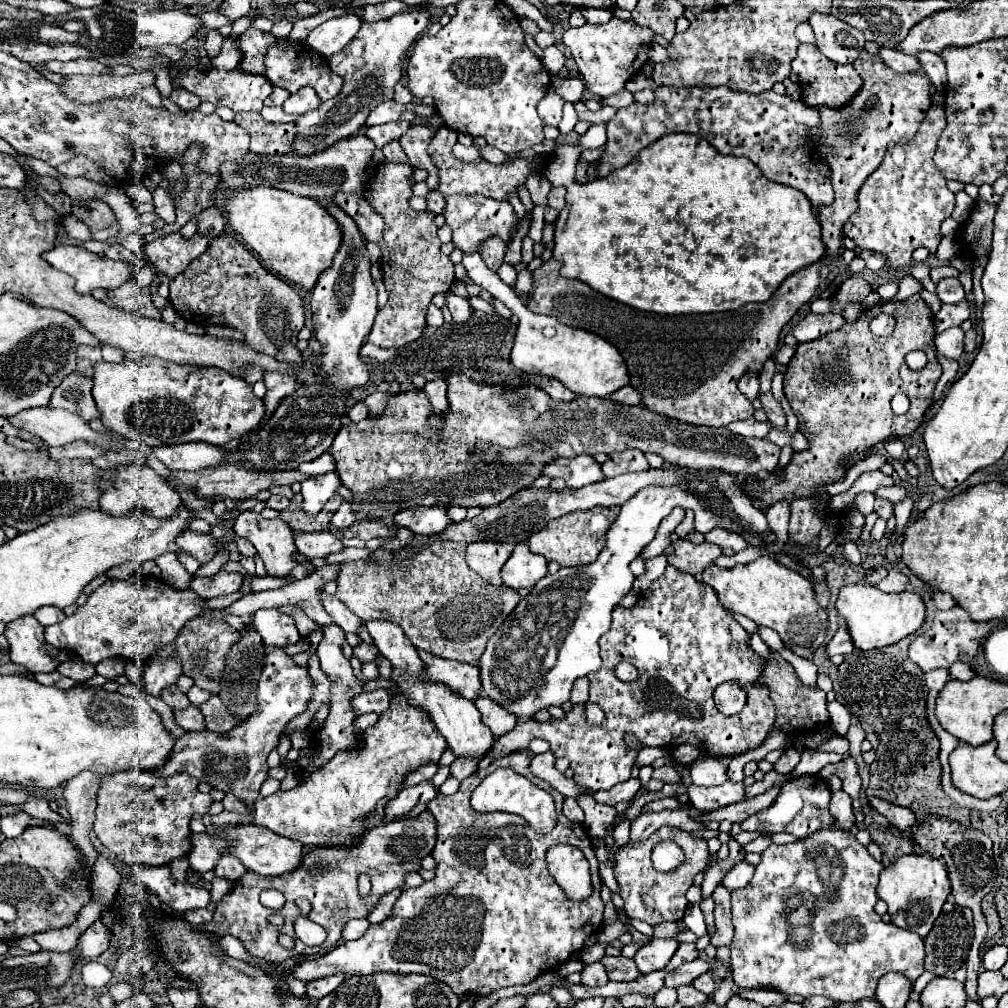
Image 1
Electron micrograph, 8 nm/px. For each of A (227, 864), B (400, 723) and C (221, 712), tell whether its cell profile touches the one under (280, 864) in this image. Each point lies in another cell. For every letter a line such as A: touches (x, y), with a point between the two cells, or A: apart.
A: touches (235, 857)
B: touches (280, 834)
C: apart

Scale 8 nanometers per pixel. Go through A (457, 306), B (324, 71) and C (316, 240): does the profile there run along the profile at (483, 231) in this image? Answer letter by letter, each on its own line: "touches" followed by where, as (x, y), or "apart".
A: apart
B: apart
C: apart

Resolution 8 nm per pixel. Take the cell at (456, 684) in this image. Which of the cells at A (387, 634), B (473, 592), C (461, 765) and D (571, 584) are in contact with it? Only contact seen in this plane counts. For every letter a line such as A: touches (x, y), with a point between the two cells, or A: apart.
A: touches (440, 682)
B: touches (447, 658)
C: apart
D: touches (479, 675)

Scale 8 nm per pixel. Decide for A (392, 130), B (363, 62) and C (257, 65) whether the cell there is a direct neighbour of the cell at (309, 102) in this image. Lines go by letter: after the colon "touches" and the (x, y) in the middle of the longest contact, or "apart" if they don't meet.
A: apart
B: touches (310, 110)
C: apart

